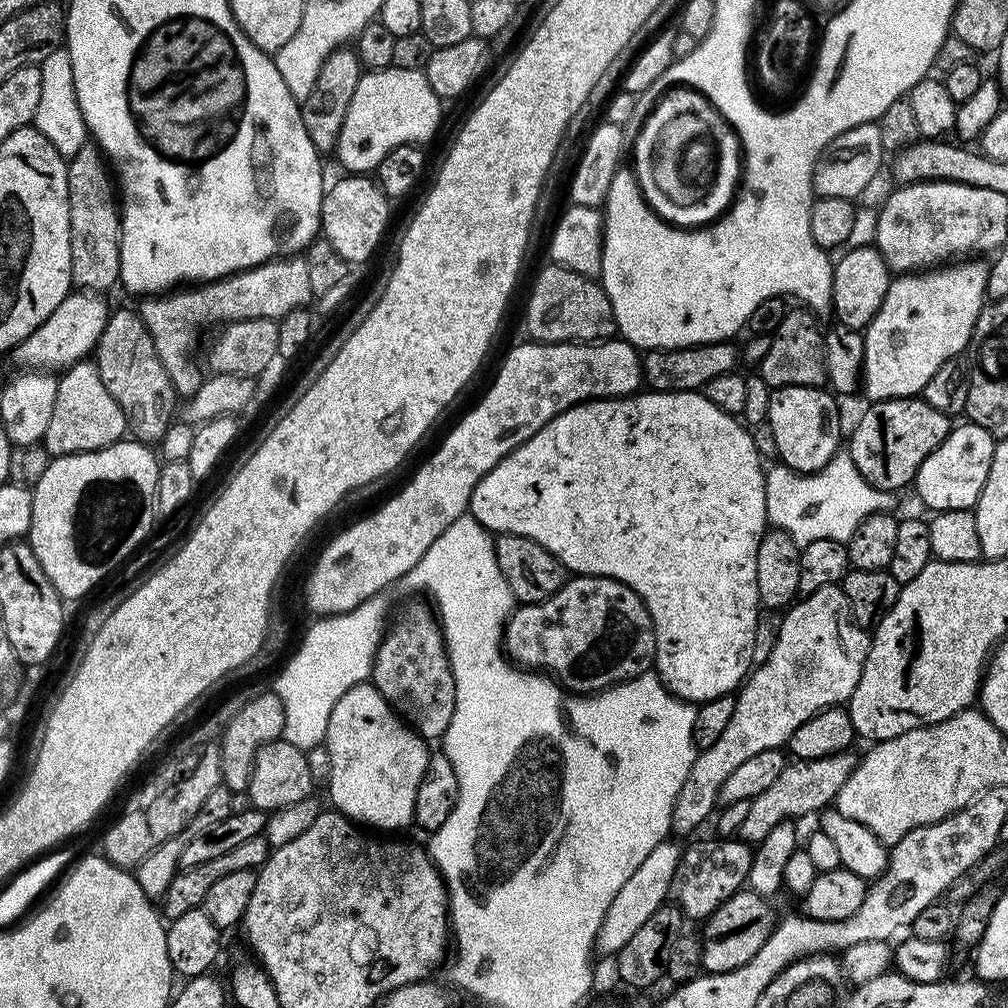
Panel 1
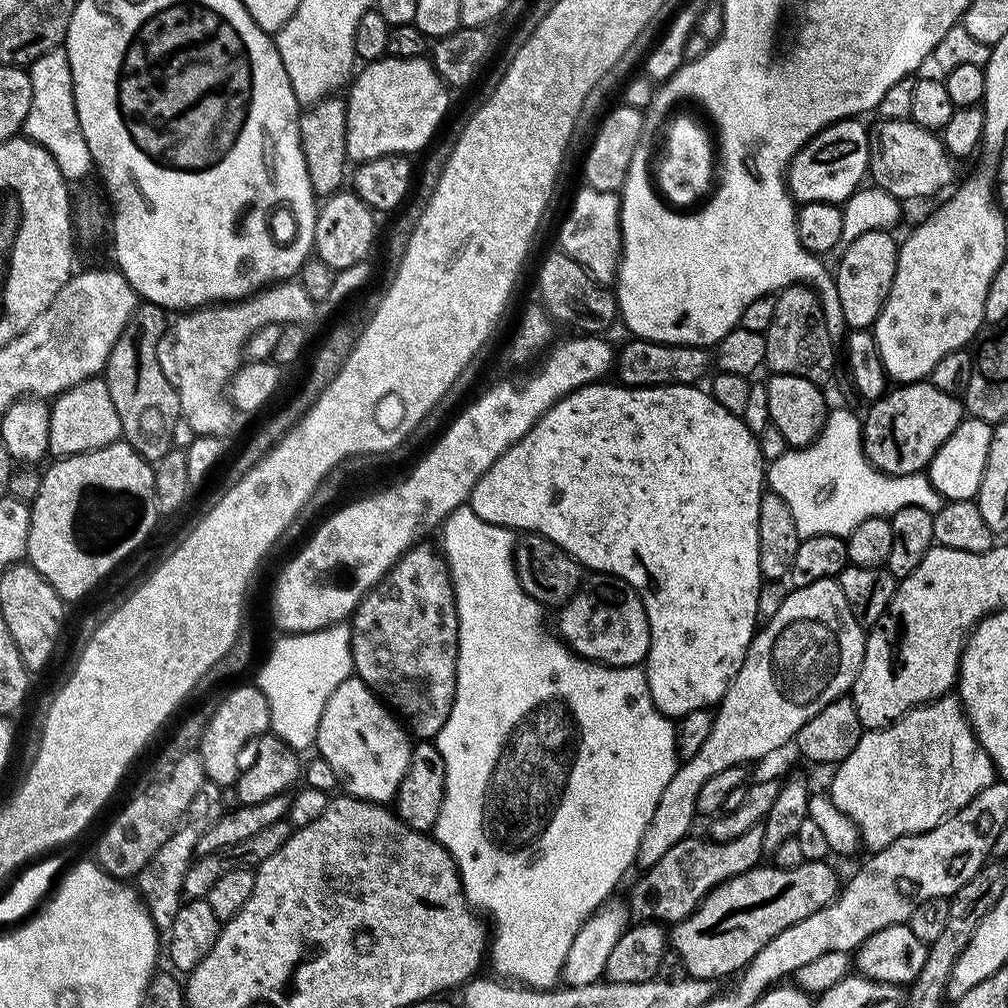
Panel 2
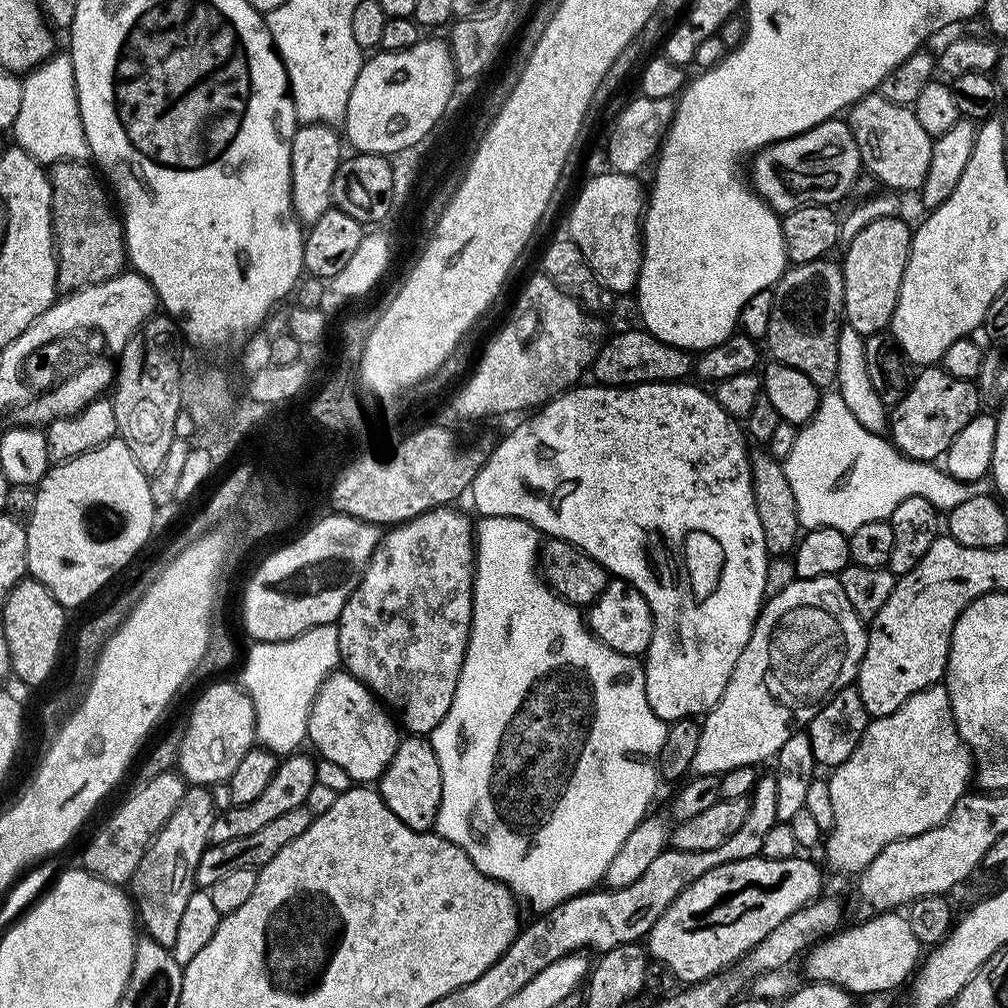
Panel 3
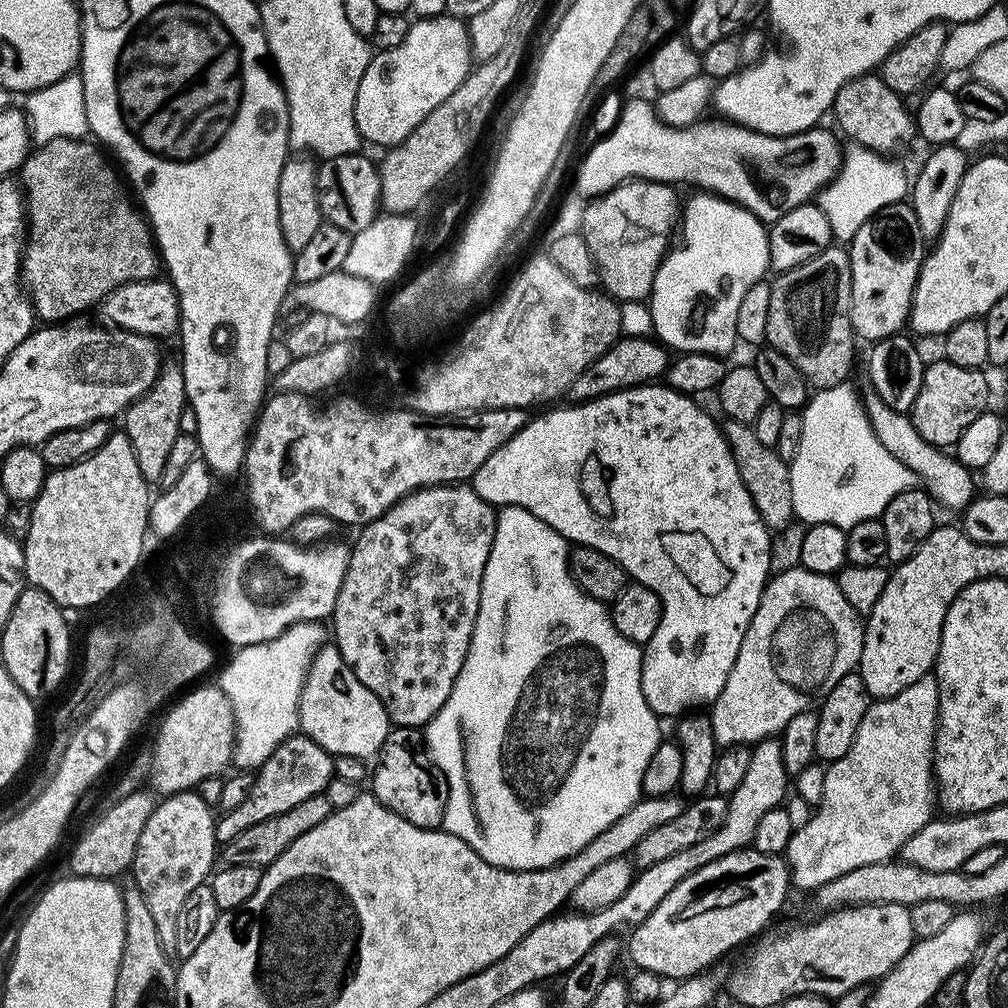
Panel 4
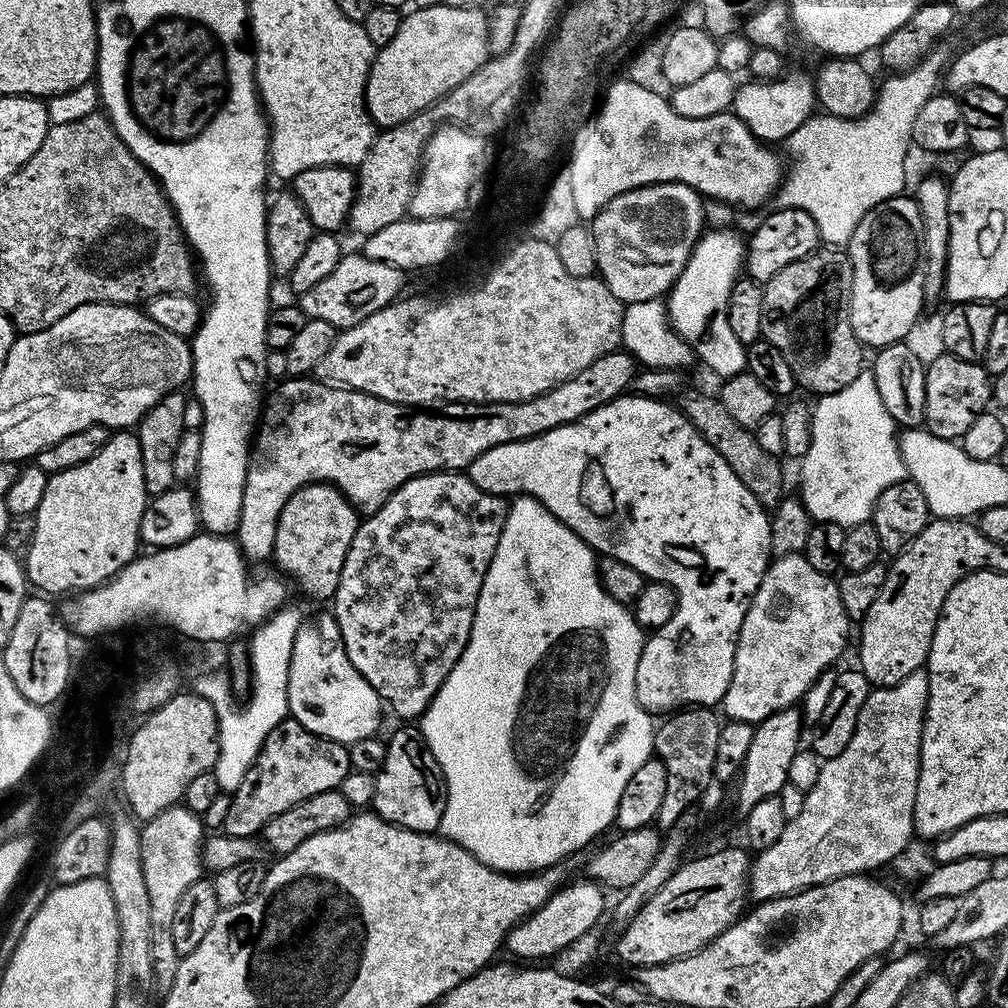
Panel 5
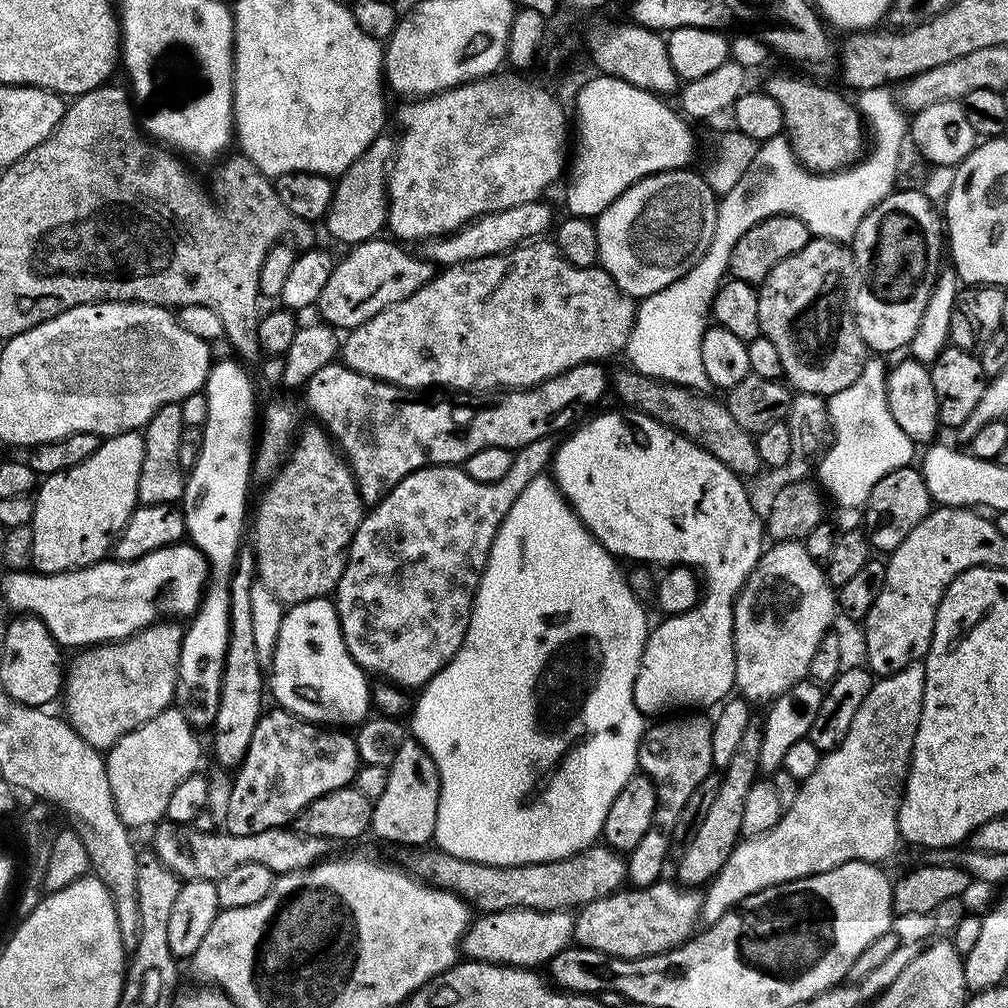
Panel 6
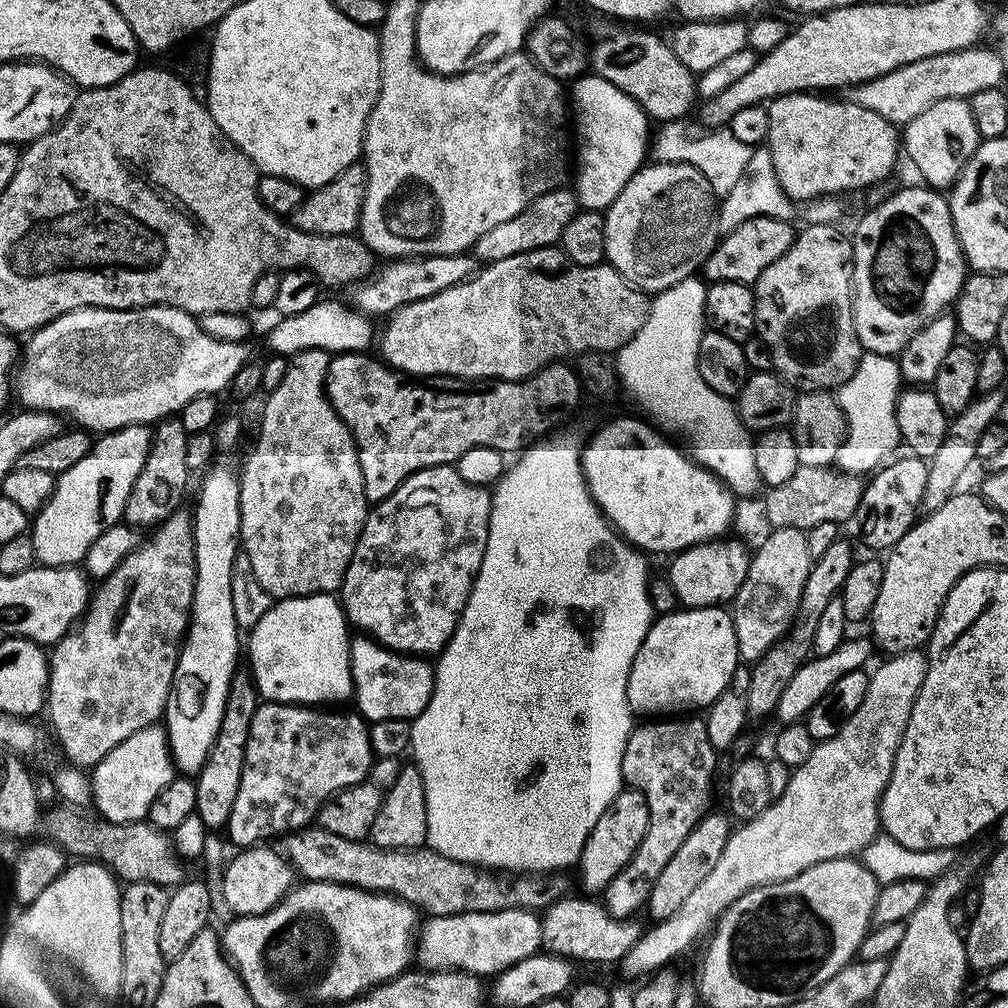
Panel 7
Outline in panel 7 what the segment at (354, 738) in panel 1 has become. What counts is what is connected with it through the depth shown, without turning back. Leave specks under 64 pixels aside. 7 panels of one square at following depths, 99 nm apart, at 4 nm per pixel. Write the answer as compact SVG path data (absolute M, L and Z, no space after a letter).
M315 592L313 596L291 596L277 600L265 607L262 618L251 625L246 636L246 656L256 689L265 701L277 704L306 704L309 706L332 706L335 700L353 695L352 667L350 666L350 625L344 609L335 595Z

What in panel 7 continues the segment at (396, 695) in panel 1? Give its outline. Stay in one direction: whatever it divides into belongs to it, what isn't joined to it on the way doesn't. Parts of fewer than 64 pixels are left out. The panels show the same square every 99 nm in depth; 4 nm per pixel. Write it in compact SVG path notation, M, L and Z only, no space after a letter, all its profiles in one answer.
M443 464L418 470L394 494L375 505L362 526L350 566L338 589L338 599L349 625L360 628L356 630L391 652L421 658L431 657L431 652L443 652L460 621L486 554L492 495L485 485L466 482L455 466Z

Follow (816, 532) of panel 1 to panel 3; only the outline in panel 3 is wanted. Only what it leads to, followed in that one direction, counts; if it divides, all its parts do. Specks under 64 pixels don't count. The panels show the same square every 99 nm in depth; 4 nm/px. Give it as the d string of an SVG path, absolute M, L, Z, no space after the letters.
M836 390L821 395L818 410L797 431L794 450L782 463L805 529L833 528L850 533L866 522L888 520L906 498L921 496L937 510L947 510L966 499L991 495L994 490L989 477L956 480L935 463L903 456L883 435L866 430Z

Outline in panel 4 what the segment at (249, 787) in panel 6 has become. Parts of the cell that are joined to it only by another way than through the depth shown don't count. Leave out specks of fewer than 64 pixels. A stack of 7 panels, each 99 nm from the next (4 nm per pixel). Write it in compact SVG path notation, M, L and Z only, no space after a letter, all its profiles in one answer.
M293 734L288 736L276 747L274 754L270 754L270 758L266 758L266 762L262 762L262 766L255 769L250 794L246 794L245 800L237 808L223 813L217 819L217 845L223 846L226 842L230 842L230 838L238 838L238 834L242 834L242 830L250 830L250 826L254 826L258 822L266 822L266 818L274 818L274 814L282 814L284 811L290 810L290 806L298 806L298 802L304 801L305 798L321 795L335 774L336 762L332 753L326 751L322 746L318 746L318 742L314 742L306 735Z

